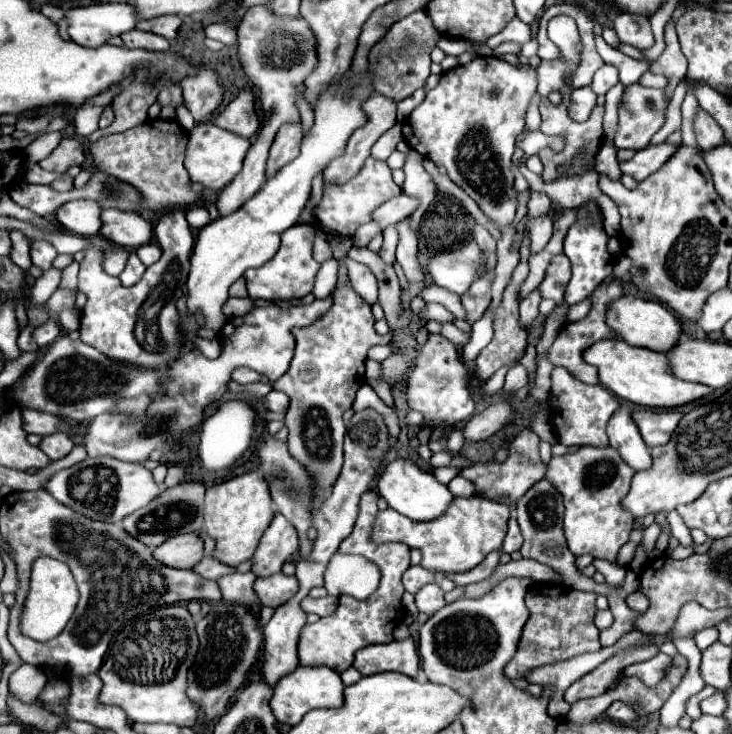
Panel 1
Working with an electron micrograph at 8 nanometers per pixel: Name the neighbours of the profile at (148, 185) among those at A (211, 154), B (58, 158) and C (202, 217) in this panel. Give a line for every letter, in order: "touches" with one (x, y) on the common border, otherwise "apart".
A: touches (184, 157)
B: touches (86, 152)
C: touches (192, 204)

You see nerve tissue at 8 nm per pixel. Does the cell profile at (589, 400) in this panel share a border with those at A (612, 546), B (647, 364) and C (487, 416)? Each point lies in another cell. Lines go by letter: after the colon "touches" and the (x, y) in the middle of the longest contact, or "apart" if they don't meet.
A: touches (593, 445)
B: touches (611, 391)
C: apart

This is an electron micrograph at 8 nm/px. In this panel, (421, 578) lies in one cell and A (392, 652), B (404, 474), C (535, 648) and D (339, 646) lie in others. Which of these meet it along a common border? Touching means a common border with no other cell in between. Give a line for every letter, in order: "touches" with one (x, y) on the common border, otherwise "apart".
A: apart
B: apart
C: apart
D: touches (401, 579)

